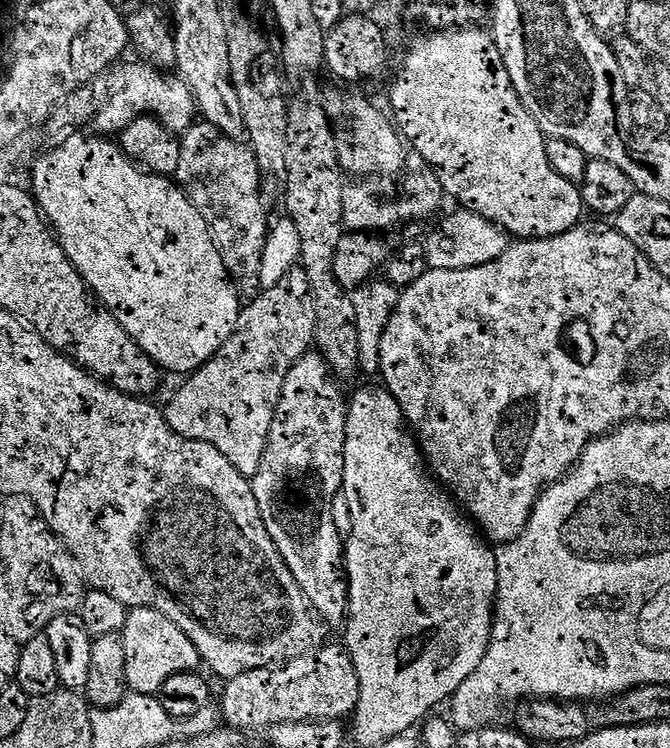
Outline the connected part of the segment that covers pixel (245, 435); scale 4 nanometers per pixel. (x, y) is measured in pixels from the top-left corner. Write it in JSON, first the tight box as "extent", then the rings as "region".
{"extent":[166,270,318,478],"region":[[[303,270],[291,272],[286,278],[282,278],[282,282],[278,282],[278,286],[263,289],[259,293],[261,296],[253,302],[252,305],[245,307],[240,314],[240,322],[235,332],[232,333],[230,339],[224,343],[224,347],[220,349],[212,360],[208,361],[203,368],[199,368],[197,372],[191,373],[187,377],[188,384],[184,384],[176,392],[176,397],[172,400],[172,405],[166,408],[168,424],[180,436],[184,436],[187,440],[201,440],[210,446],[214,446],[222,454],[226,454],[226,458],[230,458],[230,462],[242,475],[249,478],[256,476],[258,470],[264,461],[264,455],[268,453],[268,437],[272,434],[272,426],[276,422],[276,414],[280,406],[280,399],[284,393],[284,380],[290,374],[290,370],[295,367],[302,357],[307,356],[313,347],[314,341],[318,336],[318,309],[316,307],[316,295],[312,292],[312,282],[308,278],[308,273]]]}

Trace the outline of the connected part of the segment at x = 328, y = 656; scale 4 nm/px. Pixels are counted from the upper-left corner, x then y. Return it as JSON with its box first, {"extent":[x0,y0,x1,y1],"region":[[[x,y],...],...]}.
{"extent":[222,646,360,730],"region":[[[331,646],[317,648],[310,655],[292,660],[288,664],[259,668],[253,672],[247,672],[245,676],[237,676],[227,685],[228,689],[225,690],[224,700],[222,700],[227,723],[237,730],[244,728],[270,730],[275,724],[286,722],[343,721],[344,716],[351,717],[360,706],[360,673],[352,663],[351,655],[343,647],[340,648],[331,648]]]}

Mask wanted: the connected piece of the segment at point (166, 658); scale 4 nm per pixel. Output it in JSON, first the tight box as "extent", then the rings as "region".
{"extent":[126,608,202,695],"region":[[[156,608],[131,609],[126,636],[130,641],[130,680],[142,695],[163,693],[175,676],[183,672],[195,673],[195,668],[201,667],[202,657],[198,646],[173,620],[166,618],[166,614]]]}

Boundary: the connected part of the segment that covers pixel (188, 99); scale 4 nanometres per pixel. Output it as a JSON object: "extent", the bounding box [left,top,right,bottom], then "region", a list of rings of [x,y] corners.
{"extent":[94,62,198,134],"region":[[[135,62],[120,76],[120,88],[112,92],[109,100],[105,99],[96,113],[94,128],[100,134],[119,134],[132,122],[143,116],[154,116],[177,134],[188,131],[198,120],[198,107],[195,94],[187,81],[176,74],[169,74],[149,64]]]}

